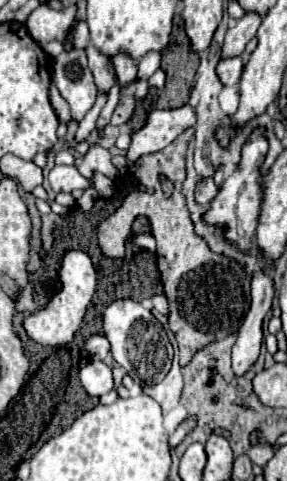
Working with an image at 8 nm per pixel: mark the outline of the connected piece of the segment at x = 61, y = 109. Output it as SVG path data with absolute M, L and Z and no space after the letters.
M52 84L50 86L50 104L52 104L52 108L56 110L56 114L58 114L58 118L60 118L60 122L64 122L64 124L70 124L70 114L68 114L68 102L60 96L60 92L56 90L56 86Z

